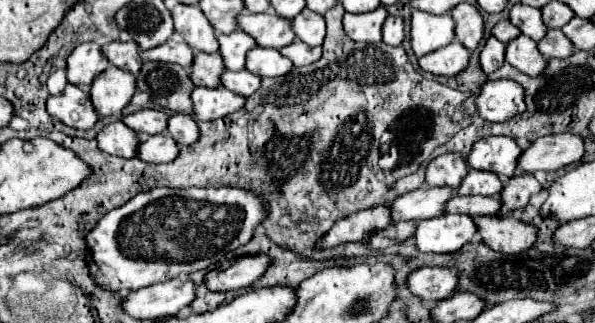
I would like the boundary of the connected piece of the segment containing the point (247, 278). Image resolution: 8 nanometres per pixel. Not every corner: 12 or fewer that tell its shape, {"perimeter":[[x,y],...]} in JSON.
{"perimeter":[[267,254],[231,258],[207,272],[213,292],[249,288],[271,266]]}

